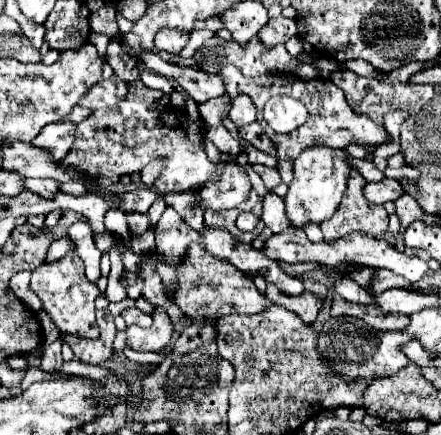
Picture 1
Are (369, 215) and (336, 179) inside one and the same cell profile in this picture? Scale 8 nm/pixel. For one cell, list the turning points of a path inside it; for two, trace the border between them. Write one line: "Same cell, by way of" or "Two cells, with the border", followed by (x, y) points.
Two cells, with the border (320, 224), (325, 220), (329, 220), (340, 206), (352, 167)

